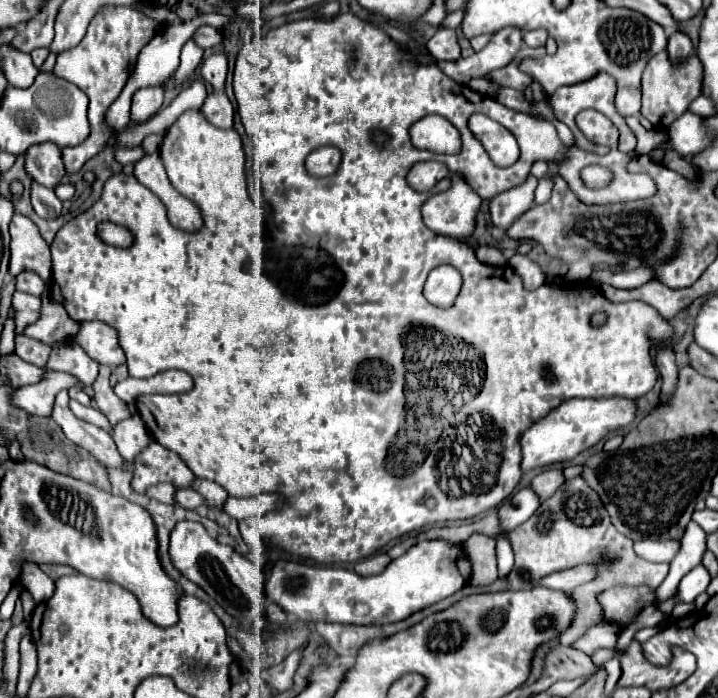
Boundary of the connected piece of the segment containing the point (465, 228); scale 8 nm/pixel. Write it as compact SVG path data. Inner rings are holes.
M451 174L451 188L431 196L423 208L423 222L427 228L443 236L467 238L475 230L475 216L481 198L469 188L461 174Z

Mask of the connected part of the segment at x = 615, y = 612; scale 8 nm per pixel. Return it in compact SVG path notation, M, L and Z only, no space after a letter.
M617 586L609 588L601 594L597 594L597 602L601 604L605 618L611 622L633 622L639 606L643 602L651 604L653 602L653 592L645 586L641 588L627 588L627 586Z

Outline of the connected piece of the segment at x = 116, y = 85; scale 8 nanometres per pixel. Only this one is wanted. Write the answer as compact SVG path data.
M103 6L99 10L99 14L95 14L95 18L91 20L91 26L89 26L83 42L75 50L69 50L69 52L63 52L57 56L53 74L67 82L73 82L89 98L91 134L87 136L85 142L81 142L81 146L73 146L73 148L69 146L69 148L61 150L67 174L73 174L73 170L79 172L89 158L99 154L109 144L113 132L111 132L111 126L105 122L105 112L117 100L117 96L121 94L123 86L129 80L127 78L127 62L137 60L143 46L147 46L151 42L151 38L159 32L159 28L161 28L161 22L149 18L143 10L139 10L135 6Z

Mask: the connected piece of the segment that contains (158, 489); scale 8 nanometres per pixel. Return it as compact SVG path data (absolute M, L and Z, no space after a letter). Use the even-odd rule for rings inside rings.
M161 482L161 484L151 486L147 496L153 500L159 500L163 504L173 504L173 492L175 492L175 486L171 486L169 482Z

